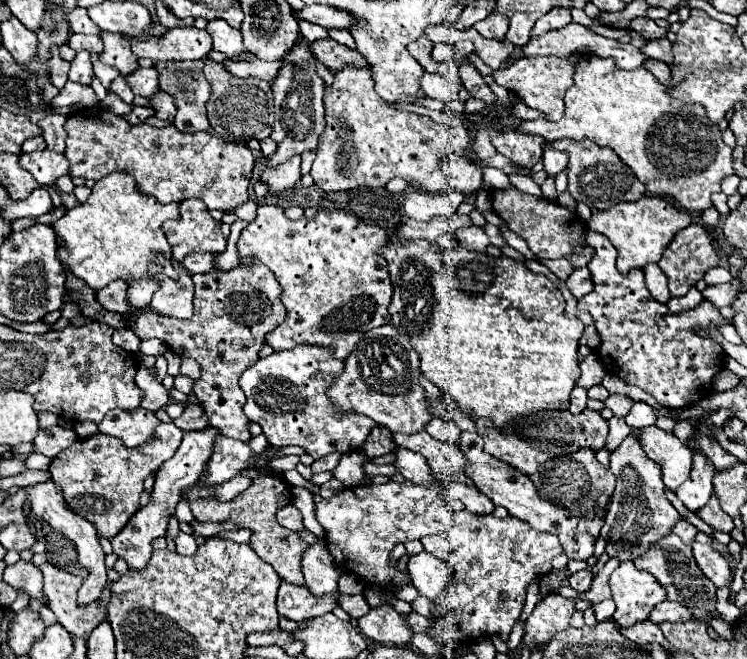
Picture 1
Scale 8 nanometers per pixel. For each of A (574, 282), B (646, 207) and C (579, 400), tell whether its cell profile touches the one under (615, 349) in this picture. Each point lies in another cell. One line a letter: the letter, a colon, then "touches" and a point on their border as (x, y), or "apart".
A: touches (592, 283)
B: touches (615, 249)
C: apart

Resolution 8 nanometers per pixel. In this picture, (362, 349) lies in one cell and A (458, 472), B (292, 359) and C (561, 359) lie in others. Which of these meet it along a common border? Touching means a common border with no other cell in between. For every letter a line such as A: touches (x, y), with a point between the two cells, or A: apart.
A: touches (409, 434)
B: touches (341, 409)
C: touches (411, 344)

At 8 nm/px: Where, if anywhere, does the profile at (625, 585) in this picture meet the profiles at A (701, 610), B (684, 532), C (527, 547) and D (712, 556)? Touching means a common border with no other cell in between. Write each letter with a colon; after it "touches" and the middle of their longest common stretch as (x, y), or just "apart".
A: touches (652, 576)
B: apart
C: apart
D: apart

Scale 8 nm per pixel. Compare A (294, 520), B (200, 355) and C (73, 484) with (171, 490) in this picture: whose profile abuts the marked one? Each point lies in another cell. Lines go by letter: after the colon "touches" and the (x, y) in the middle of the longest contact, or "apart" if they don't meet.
A: apart
B: touches (216, 429)
C: touches (172, 455)

